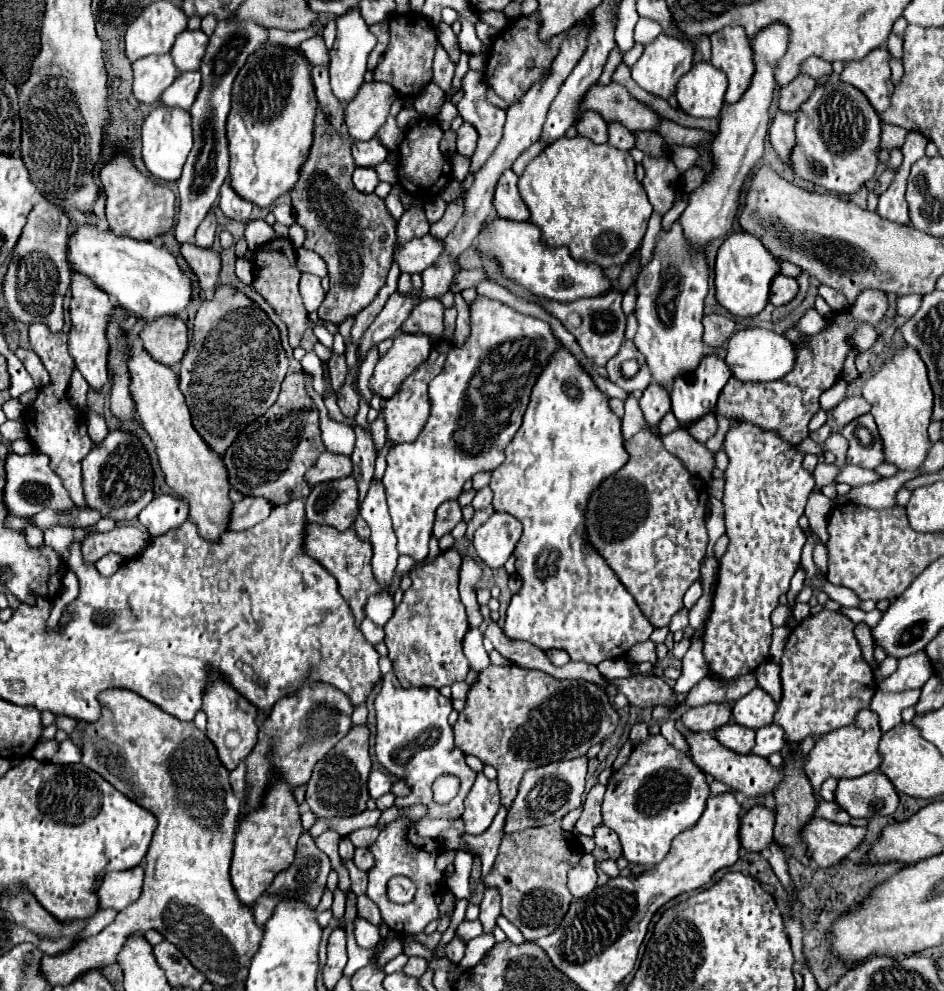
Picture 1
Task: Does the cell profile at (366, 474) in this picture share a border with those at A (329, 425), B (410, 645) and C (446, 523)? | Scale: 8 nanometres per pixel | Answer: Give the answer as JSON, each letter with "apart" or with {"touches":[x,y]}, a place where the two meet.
{"A":{"touches":[355,438]},"B":"apart","C":"apart"}

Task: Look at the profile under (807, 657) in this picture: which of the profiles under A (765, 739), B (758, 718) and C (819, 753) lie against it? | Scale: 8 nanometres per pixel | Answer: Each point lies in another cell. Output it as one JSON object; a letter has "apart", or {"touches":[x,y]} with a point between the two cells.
{"A":{"touches":[783,732]},"B":{"touches":[774,713]},"C":{"touches":[844,725]}}

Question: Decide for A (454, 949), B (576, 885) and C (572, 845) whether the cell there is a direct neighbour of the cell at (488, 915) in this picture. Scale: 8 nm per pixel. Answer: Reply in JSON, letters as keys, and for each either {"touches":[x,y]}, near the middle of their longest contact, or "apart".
{"A":"apart","B":"apart","C":{"touches":[499,895]}}

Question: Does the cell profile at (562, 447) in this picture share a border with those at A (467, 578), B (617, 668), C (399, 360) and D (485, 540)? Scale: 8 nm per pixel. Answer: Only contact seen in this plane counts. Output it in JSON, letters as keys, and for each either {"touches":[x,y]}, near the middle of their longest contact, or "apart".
{"A":"apart","B":{"touches":[610,658]},"C":"apart","D":{"touches":[519,521]}}

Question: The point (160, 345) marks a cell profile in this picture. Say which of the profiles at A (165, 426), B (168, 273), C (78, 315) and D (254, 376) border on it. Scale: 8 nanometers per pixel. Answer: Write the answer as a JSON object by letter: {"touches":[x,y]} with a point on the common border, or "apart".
{"A":{"touches":[157,360]},"B":{"touches":[165,315]},"C":"apart","D":{"touches":[184,353]}}

